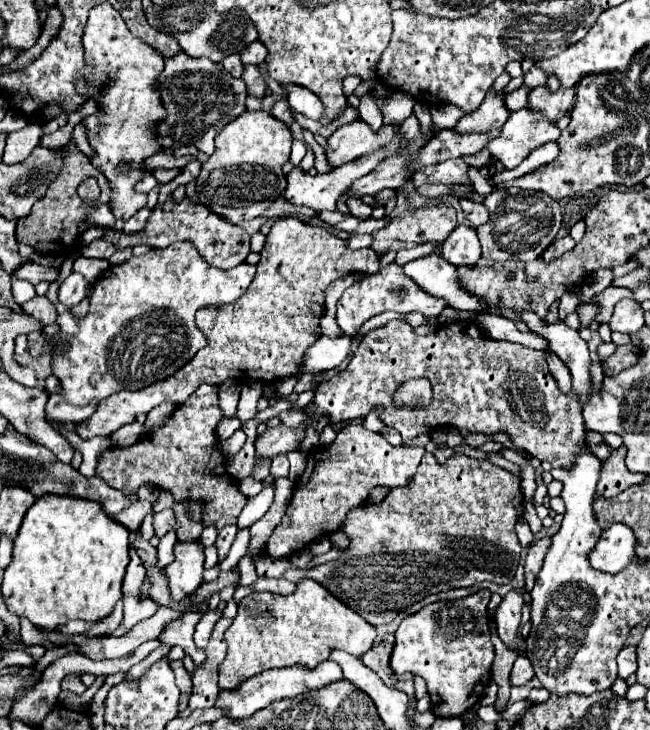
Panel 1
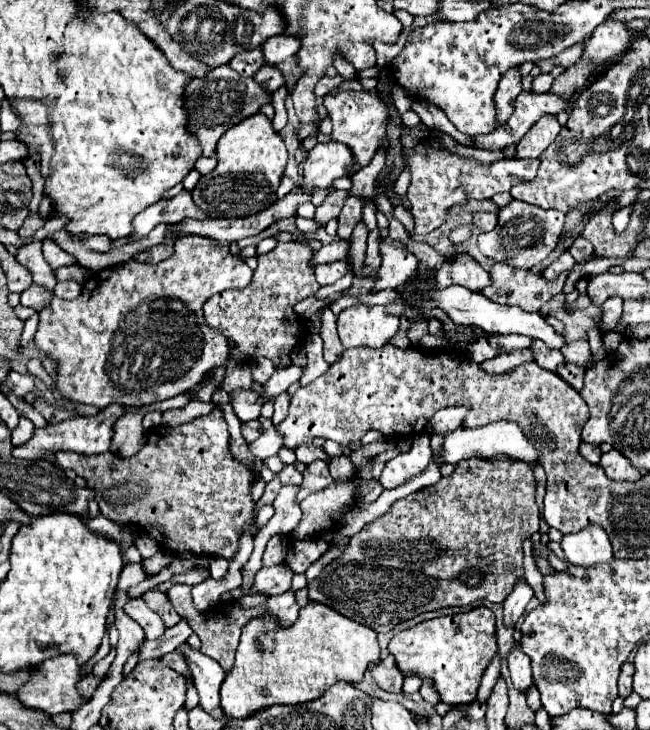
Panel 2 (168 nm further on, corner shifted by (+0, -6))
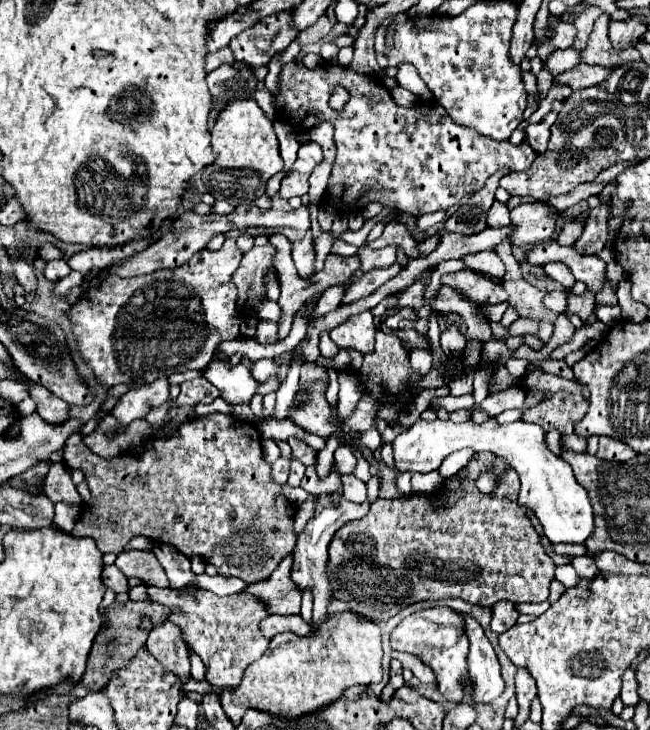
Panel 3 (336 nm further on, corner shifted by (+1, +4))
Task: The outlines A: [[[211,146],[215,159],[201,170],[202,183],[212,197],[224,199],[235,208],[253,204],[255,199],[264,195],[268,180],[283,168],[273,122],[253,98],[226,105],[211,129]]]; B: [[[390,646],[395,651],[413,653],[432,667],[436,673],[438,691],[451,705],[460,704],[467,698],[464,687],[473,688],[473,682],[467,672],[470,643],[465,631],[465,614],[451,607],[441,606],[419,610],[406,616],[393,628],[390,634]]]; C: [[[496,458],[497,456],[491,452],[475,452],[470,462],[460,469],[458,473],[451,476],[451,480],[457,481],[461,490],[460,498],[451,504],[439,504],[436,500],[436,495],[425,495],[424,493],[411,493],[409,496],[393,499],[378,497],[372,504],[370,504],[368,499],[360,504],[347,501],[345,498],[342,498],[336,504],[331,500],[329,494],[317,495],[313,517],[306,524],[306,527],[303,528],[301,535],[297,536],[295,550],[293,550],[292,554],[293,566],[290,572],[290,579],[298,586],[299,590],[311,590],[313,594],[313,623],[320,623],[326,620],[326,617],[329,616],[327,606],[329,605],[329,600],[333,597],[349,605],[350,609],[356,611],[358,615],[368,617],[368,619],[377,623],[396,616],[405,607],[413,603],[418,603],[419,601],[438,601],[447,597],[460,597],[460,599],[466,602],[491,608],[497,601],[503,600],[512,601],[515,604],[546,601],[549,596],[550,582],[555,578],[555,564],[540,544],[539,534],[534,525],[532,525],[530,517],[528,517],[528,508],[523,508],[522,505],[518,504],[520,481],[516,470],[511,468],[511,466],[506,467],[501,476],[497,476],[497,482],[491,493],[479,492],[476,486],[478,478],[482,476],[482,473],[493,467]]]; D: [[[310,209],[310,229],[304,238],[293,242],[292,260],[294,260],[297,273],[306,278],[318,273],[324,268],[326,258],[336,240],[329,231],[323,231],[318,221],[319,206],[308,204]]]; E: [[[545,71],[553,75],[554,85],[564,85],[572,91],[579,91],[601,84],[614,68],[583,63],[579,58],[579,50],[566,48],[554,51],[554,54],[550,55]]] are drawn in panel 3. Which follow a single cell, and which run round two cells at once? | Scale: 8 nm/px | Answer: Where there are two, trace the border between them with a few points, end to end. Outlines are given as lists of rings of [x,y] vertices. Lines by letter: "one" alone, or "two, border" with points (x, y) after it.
A: one
B: one
C: two, border (371, 504), (364, 516), (346, 521), (330, 539), (325, 573), (332, 597)
D: two, border (309, 232), (315, 249), (315, 261), (313, 263), (315, 272)
E: two, border (581, 63), (567, 70), (553, 76)

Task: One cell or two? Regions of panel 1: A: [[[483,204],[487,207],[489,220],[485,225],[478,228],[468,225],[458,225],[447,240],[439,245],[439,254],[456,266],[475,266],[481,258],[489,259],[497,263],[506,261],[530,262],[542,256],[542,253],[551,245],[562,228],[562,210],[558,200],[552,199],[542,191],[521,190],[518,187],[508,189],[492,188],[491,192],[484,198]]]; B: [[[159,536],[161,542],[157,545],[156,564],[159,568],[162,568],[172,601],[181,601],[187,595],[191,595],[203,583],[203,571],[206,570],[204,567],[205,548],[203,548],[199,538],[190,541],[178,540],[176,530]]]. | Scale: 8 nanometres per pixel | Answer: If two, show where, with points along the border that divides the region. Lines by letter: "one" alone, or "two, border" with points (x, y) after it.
A: two, border (476, 228), (480, 243), (482, 257)
B: two, border (177, 539), (173, 547), (174, 559), (162, 568)

